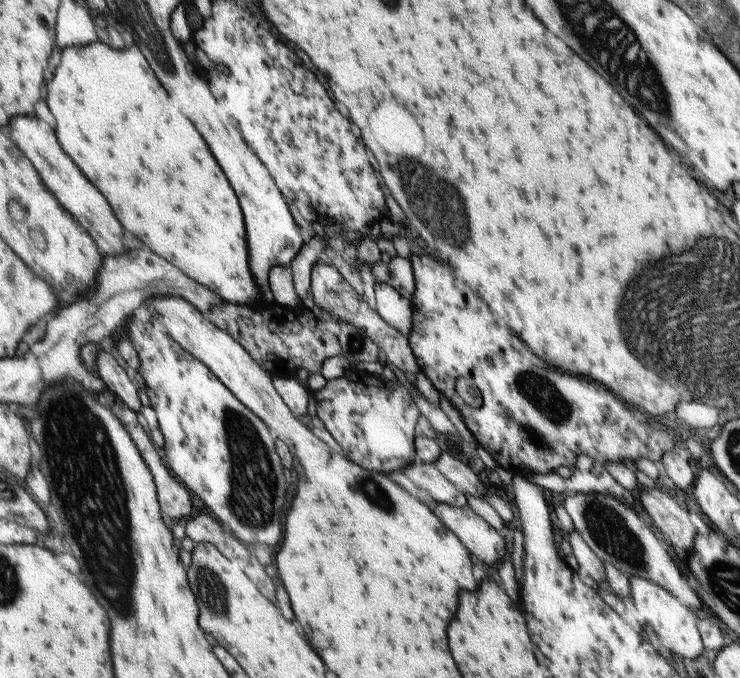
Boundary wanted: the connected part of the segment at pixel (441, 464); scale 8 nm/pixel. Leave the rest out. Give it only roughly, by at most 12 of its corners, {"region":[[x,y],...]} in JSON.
{"region":[[443,452],[434,464],[464,494],[485,486],[464,462]]}

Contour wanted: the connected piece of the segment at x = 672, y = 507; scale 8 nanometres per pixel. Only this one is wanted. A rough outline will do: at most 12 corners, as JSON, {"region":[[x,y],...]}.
{"region":[[659,485],[642,487],[640,502],[658,531],[680,554],[697,530]]}

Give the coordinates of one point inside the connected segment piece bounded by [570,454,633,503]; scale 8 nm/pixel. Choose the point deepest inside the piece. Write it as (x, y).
(589, 476)

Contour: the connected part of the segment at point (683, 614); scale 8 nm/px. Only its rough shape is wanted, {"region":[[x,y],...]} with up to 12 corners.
{"region":[[629,577],[644,628],[683,658],[698,659],[696,616],[671,592]]}

